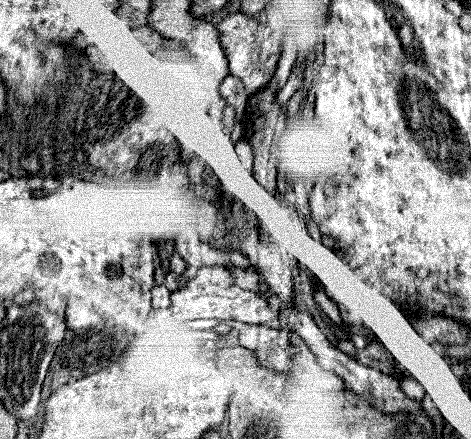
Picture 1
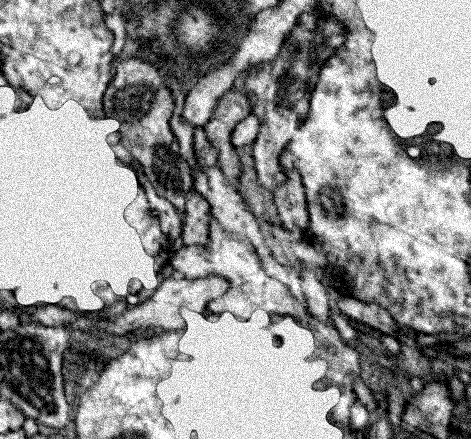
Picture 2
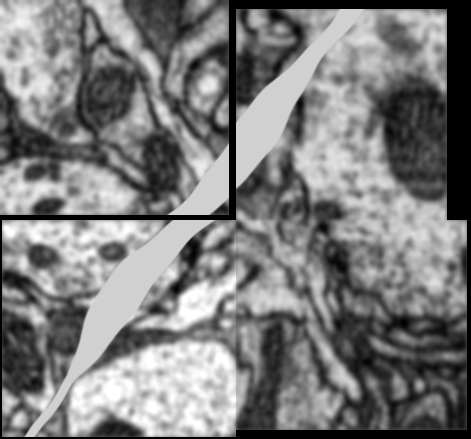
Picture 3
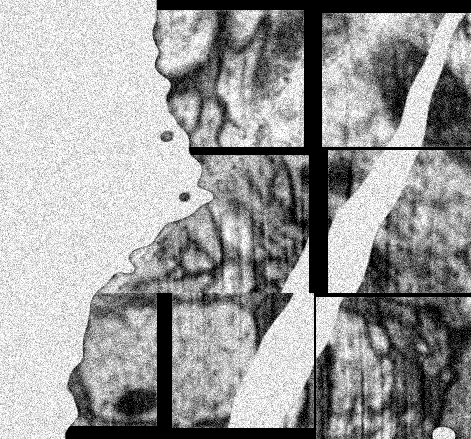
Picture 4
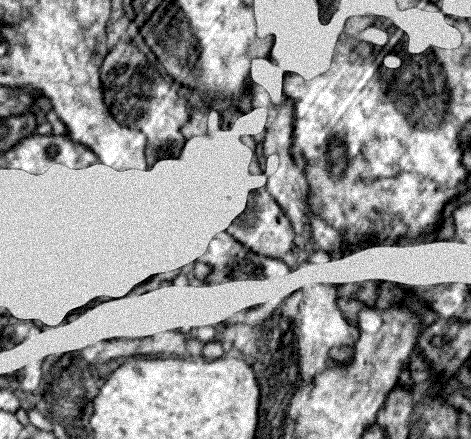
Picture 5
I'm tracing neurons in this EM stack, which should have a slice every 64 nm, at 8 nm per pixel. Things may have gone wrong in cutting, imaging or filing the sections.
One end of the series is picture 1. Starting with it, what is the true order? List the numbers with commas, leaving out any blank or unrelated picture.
1, 3, 2, 4, 5

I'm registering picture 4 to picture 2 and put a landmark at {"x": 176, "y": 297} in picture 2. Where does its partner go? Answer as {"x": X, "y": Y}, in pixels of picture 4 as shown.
{"x": 176, "y": 290}

